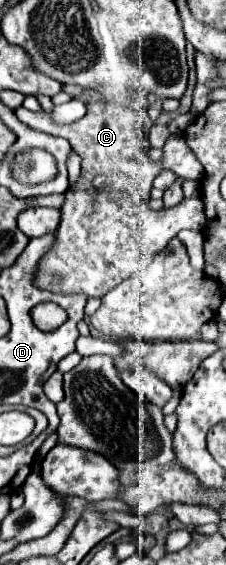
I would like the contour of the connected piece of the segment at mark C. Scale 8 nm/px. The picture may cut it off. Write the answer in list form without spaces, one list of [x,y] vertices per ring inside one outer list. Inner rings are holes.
[[[92,102],[88,104],[86,116],[70,126],[54,124],[48,112],[30,112],[26,108],[18,108],[16,116],[22,124],[38,132],[50,134],[54,128],[54,136],[66,138],[74,152],[82,158],[80,180],[76,188],[66,192],[66,202],[60,210],[62,222],[56,232],[56,244],[40,260],[36,272],[36,284],[40,288],[62,294],[82,292],[88,298],[104,296],[134,274],[134,266],[138,264],[140,256],[134,254],[132,248],[146,248],[146,256],[150,258],[160,252],[180,230],[204,228],[206,218],[200,197],[184,198],[180,206],[170,210],[150,210],[146,206],[146,200],[150,198],[148,174],[158,174],[158,168],[178,168],[176,162],[182,162],[182,168],[200,168],[202,172],[202,164],[198,158],[194,158],[182,136],[164,134],[164,124],[156,122],[150,128],[150,144],[154,148],[164,146],[162,158],[154,162],[148,158],[136,138],[136,116],[128,104]]]

